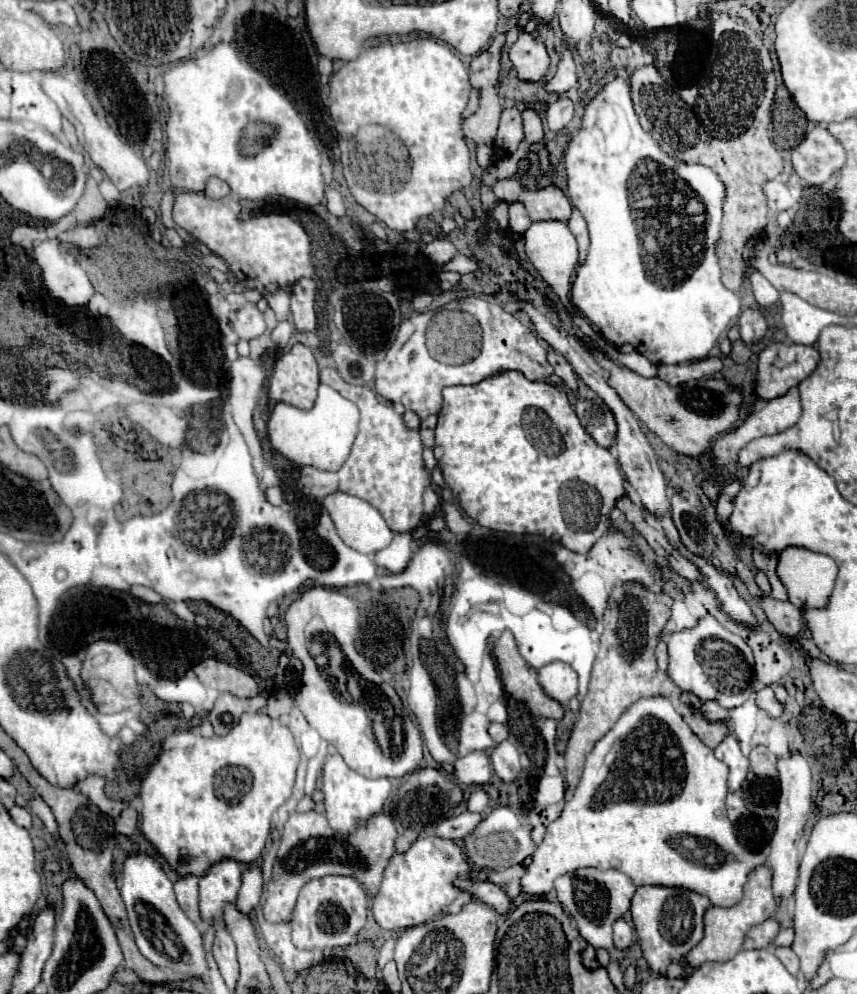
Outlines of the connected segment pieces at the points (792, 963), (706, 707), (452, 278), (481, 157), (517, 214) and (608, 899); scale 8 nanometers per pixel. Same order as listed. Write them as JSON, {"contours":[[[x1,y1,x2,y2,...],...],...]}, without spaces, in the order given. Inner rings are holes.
{"contours":[[[776,948,774,950,774,954,778,956,778,960,786,966,786,970,792,974,792,976,796,976,798,974,798,956,790,950,790,948]],[[702,702,700,712,710,722,726,722,728,720,728,710,722,708,718,702]],[[440,272,438,274,438,280,440,280,440,288,442,290,452,290,454,286,458,286,460,284,460,274,456,274,456,272]],[[478,146,476,148,476,156,478,156,478,164,480,166,492,166,494,148,492,146]],[[512,202,510,204,510,228,518,234,524,234,528,230,528,226,530,226,530,218,528,218,524,204]],[[578,868,556,880,556,892,558,892,558,900,562,902,562,908,566,910,566,914,570,914,580,936,594,948,610,950,614,946,612,926,618,918,622,918,630,910,630,902,636,892,636,886,620,870]]]}

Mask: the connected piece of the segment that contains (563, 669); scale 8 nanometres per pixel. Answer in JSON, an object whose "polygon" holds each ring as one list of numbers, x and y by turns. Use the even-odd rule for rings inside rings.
{"polygon":[[552,662,540,668,538,682,544,688,544,692,562,706,566,706,570,698,574,698,578,692,578,676,564,662]]}

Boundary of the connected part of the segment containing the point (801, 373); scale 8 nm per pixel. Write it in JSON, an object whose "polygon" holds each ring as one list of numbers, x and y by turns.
{"polygon":[[772,342,766,350,762,350,758,360,758,372,756,372,756,396,764,402,784,396,792,386,798,386,802,380,806,380,818,366,818,352,812,346,802,344,784,344,784,342]]}

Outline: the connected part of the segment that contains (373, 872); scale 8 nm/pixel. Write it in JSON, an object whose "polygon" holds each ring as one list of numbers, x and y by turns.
{"polygon":[[314,810,306,814,298,812,292,814,284,826,278,858,272,868,272,876,266,884,268,896,264,902,264,918,272,924,288,922,300,888,308,880,326,874,356,876,368,890,368,896,374,896,376,888,380,886,382,872,394,854,394,840,396,840,396,828,392,824,392,818,382,812,370,816,366,824,360,824,352,834,342,834,330,828,328,818]]}

